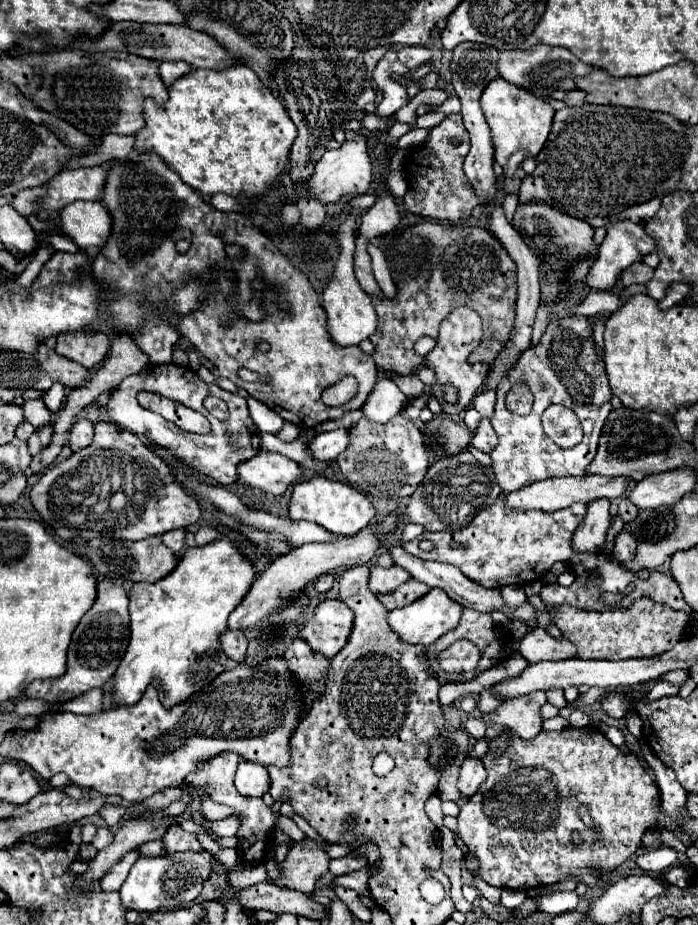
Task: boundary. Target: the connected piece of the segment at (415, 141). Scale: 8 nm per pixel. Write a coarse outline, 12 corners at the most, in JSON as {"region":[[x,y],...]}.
{"region":[[411,129],[397,139],[399,149],[417,147],[429,137],[429,129]]}

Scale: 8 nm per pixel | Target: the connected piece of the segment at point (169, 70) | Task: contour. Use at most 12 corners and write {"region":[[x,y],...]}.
{"region":[[159,61],[157,71],[167,87],[191,67],[183,61]]}

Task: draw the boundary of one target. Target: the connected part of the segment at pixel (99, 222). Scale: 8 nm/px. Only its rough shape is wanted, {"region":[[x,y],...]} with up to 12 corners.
{"region":[[101,201],[61,211],[61,231],[79,247],[103,247],[111,213]]}

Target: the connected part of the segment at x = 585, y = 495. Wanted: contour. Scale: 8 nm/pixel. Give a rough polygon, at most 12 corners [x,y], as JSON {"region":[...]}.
{"region":[[551,477],[505,493],[515,511],[615,499],[627,477]]}

